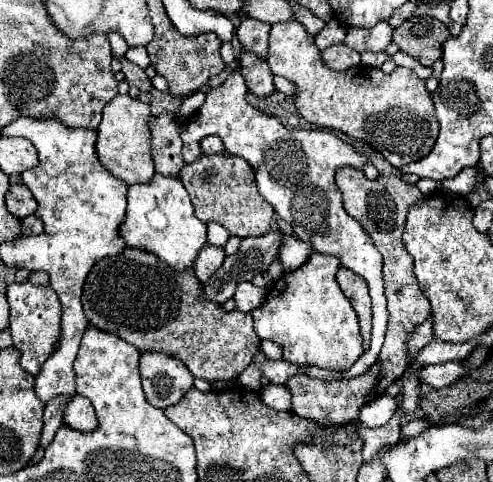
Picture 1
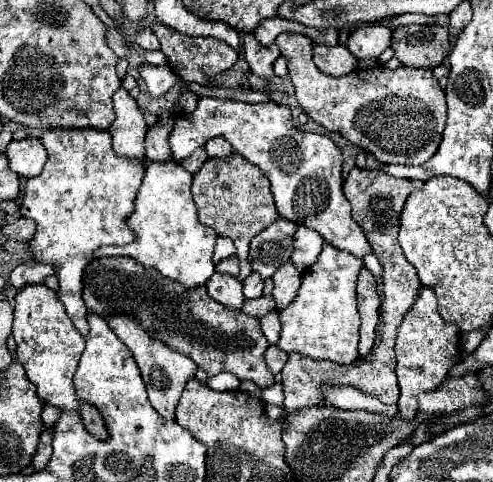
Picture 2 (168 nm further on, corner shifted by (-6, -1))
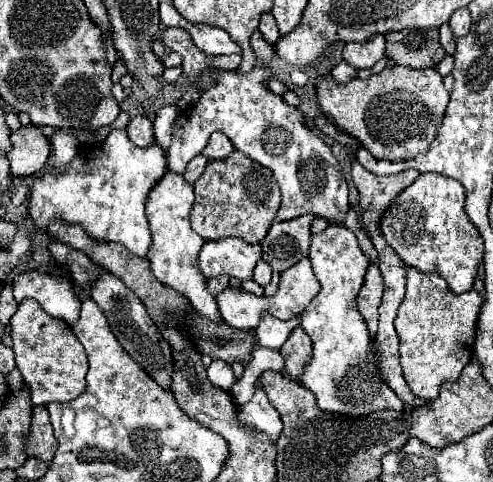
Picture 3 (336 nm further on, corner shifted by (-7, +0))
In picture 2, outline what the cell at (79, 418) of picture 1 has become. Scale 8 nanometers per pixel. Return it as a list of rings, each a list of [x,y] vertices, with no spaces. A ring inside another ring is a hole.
[[[44,284],[24,286],[16,294],[14,306],[14,324],[12,336],[16,340],[16,362],[24,366],[26,376],[38,388],[38,398],[46,404],[58,406],[60,410],[76,410],[82,412],[86,428],[98,436],[106,438],[106,428],[102,416],[96,412],[94,406],[88,406],[78,400],[74,392],[74,372],[78,368],[80,356],[84,352],[84,336],[70,324],[62,302],[56,298],[56,292],[46,288]]]

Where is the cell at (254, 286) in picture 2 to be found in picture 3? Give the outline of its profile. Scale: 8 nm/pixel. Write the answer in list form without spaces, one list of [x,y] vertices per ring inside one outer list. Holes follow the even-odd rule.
[[[261,259],[257,265],[255,265],[255,271],[253,271],[253,281],[259,283],[261,287],[265,287],[269,281],[271,281],[271,267]]]

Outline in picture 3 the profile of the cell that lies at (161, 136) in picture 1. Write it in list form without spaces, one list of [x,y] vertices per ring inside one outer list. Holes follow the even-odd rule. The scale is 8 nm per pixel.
[[[137,115],[129,121],[127,125],[127,133],[129,133],[129,139],[137,145],[137,147],[149,147],[149,143],[155,141],[153,137],[153,123],[145,117],[145,115]]]

